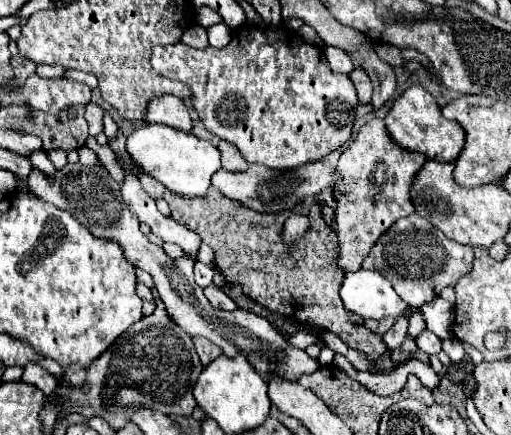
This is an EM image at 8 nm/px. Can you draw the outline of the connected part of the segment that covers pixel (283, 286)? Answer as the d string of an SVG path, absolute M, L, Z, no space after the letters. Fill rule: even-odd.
M143 174L139 182L149 196L163 196L163 200L167 200L171 208L171 216L189 230L197 232L201 240L211 246L211 250L215 252L215 268L223 274L227 282L241 282L243 292L251 300L265 306L269 312L277 312L285 318L289 318L285 314L287 310L293 320L297 320L299 314L299 324L309 322L323 330L335 332L345 344L363 352L369 362L379 362L383 354L389 352L387 344L379 334L373 334L365 326L357 326L347 320L345 308L339 298L339 288L345 272L337 266L335 258L337 238L335 234L331 234L325 220L321 218L321 208L313 196L305 198L299 208L291 210L307 214L311 226L305 232L305 238L289 250L281 242L283 222L275 220L273 214L257 214L251 208L245 208L243 204L225 198L215 188L209 188L207 196L201 198L183 198L167 190L157 180L151 180L151 176L147 174Z

